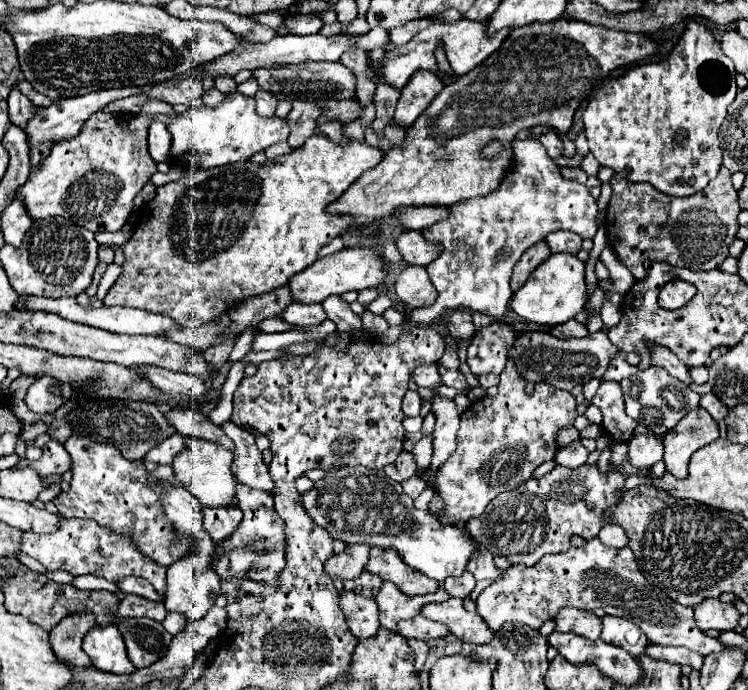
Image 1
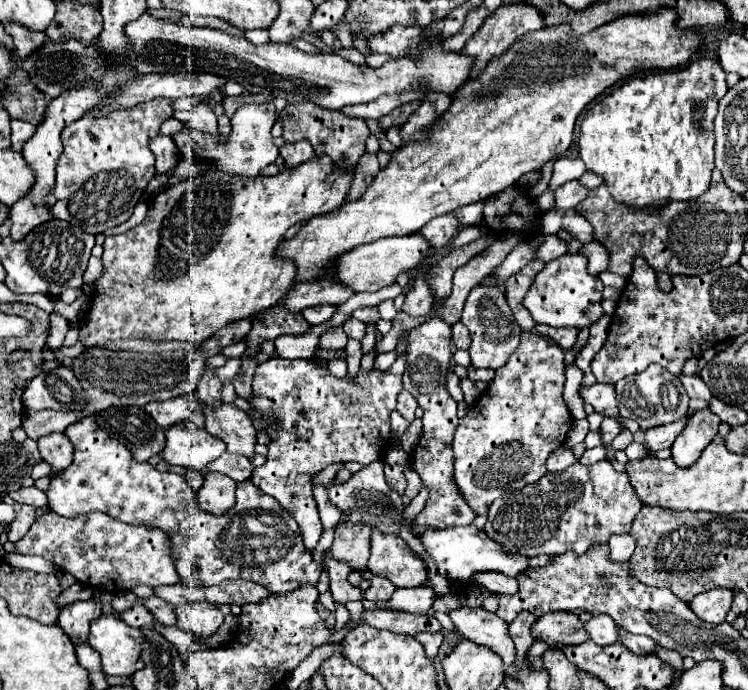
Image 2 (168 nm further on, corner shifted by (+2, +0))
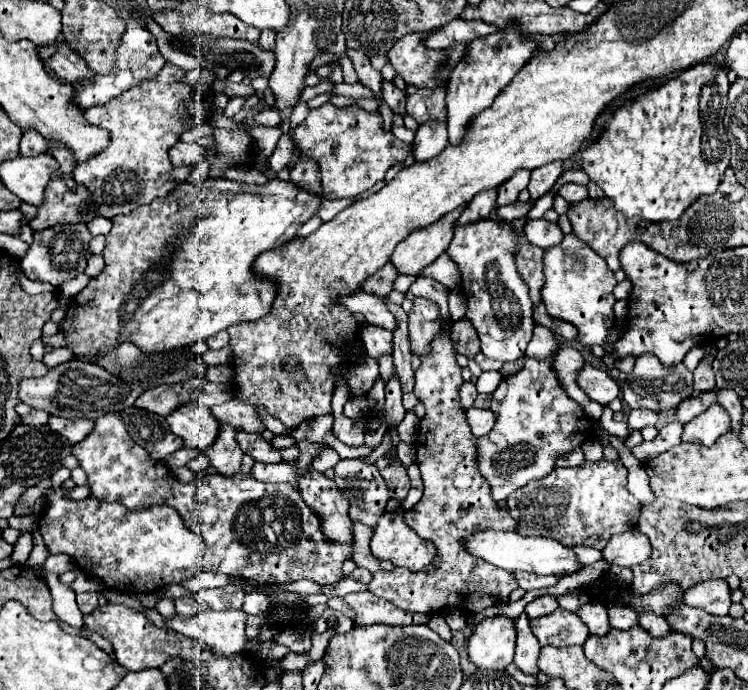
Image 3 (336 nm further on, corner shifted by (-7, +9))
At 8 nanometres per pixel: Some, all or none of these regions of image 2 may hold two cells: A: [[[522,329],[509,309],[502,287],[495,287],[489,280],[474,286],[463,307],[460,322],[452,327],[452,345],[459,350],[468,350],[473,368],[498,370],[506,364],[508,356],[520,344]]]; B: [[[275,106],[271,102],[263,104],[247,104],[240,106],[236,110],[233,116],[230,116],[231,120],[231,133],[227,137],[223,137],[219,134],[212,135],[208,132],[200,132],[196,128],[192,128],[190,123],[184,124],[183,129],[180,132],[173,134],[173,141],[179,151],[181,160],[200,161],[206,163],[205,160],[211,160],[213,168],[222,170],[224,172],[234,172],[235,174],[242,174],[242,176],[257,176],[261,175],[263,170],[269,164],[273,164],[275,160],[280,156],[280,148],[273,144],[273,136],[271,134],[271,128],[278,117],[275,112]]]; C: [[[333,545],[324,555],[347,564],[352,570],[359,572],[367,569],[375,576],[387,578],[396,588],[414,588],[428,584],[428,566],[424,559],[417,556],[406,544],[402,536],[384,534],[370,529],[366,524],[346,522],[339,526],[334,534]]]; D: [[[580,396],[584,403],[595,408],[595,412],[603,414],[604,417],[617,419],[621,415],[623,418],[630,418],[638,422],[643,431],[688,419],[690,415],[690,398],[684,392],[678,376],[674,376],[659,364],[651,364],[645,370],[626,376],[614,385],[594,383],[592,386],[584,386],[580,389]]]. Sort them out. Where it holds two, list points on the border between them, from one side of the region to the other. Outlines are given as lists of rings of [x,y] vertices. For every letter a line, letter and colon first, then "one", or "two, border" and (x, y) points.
A: two, border (460, 320), (469, 333), (470, 343), (468, 349)
B: one
C: two, border (373, 530), (369, 535), (369, 557), (366, 561), (366, 568)
D: two, border (614, 385), (615, 401), (620, 414)

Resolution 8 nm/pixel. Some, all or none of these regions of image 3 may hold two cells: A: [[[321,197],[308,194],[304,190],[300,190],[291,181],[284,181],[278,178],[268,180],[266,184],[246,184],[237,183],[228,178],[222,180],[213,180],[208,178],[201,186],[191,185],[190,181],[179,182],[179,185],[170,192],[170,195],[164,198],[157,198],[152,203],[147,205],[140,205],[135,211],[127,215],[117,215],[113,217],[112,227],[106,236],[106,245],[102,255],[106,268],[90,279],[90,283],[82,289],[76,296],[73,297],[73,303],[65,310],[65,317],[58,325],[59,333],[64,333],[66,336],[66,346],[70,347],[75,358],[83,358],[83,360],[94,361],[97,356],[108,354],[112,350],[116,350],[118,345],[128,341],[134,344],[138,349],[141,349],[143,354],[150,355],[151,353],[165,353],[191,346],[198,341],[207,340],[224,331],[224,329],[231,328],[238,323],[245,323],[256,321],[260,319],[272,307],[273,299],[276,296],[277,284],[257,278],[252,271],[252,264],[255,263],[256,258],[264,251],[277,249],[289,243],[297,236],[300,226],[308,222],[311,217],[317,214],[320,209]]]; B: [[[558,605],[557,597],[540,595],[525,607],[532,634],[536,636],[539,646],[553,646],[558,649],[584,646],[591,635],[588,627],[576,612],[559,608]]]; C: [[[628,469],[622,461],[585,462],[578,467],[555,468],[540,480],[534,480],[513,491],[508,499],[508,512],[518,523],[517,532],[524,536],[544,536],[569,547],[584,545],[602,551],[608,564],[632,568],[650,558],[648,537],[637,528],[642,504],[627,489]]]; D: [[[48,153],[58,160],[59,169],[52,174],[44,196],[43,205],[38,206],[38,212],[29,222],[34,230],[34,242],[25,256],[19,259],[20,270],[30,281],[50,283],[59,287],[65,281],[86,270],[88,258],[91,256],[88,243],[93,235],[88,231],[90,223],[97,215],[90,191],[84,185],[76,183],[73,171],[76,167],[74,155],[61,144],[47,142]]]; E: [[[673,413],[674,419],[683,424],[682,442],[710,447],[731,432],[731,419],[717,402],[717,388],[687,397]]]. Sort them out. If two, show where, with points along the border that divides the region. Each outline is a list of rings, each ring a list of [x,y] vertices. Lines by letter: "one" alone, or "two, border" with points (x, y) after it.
A: one
B: two, border (558, 608), (547, 614), (530, 619)
C: two, border (636, 528), (614, 534), (607, 541), (602, 551)
D: two, border (86, 224), (64, 223), (34, 232)
E: two, border (716, 402), (699, 414), (683, 424)

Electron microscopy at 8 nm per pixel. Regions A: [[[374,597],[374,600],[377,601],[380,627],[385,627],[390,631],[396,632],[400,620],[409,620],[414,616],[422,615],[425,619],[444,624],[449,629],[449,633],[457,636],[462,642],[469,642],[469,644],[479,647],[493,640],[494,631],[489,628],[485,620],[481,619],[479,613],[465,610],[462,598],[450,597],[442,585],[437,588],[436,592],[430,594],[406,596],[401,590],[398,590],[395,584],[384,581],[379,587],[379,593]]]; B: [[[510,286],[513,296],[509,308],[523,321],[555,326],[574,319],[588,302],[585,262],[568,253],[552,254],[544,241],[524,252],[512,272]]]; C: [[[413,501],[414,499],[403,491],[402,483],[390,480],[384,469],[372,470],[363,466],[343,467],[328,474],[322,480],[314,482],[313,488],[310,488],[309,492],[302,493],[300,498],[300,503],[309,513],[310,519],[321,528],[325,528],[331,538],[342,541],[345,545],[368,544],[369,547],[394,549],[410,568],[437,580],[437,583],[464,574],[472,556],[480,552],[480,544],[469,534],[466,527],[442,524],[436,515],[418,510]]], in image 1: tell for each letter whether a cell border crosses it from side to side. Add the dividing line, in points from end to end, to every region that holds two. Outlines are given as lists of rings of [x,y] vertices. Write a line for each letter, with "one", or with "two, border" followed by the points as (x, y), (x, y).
A: two, border (450, 597), (444, 601), (426, 603), (420, 609), (420, 614)
B: two, border (551, 255), (530, 274), (513, 293)
C: one

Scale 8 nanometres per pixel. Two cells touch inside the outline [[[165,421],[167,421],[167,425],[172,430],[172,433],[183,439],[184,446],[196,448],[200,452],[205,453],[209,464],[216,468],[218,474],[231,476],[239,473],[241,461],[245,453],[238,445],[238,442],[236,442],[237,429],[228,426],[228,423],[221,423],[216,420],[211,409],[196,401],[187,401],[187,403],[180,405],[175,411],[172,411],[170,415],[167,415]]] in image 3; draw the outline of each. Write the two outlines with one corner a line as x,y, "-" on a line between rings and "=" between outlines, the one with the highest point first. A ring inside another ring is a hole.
196,401
180,405
166,416
165,421
172,433
183,439
184,446
199,449
200,452
216,441
220,428
220,422
211,409
=
221,423
216,441
213,441
203,453
209,464
216,468
218,474
231,476
240,471
241,461
245,455
236,442
236,432
228,423

